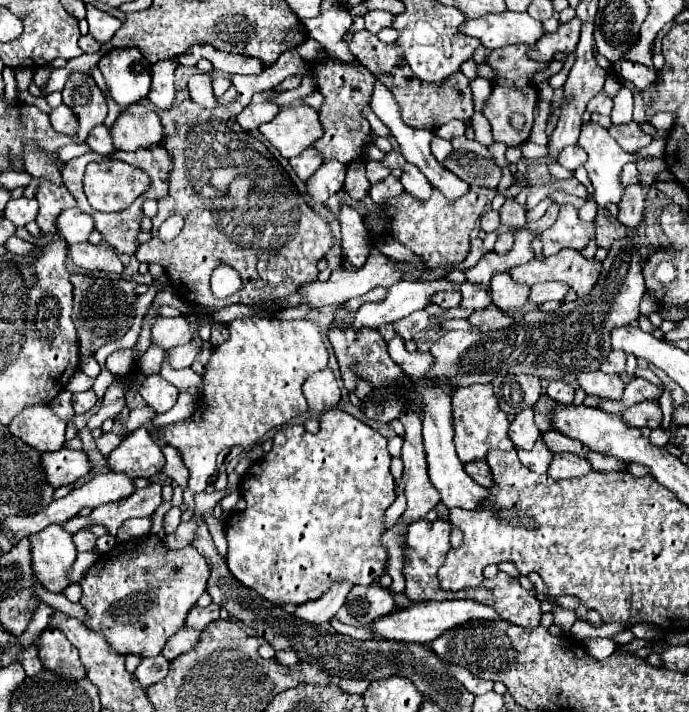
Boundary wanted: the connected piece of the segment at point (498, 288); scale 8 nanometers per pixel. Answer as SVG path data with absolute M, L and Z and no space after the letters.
M498 272L494 274L494 278L490 280L490 288L492 288L492 300L500 310L522 310L524 302L528 300L530 288L516 284L508 272Z

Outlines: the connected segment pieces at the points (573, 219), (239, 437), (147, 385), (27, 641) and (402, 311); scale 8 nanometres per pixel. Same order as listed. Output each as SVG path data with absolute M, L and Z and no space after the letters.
M562 204L556 222L540 234L544 244L544 256L558 254L562 248L582 250L594 236L594 224L582 222L578 210L572 204Z
M238 318L228 324L230 330L230 340L224 342L222 346L216 346L212 360L210 360L210 370L204 376L204 394L198 402L198 408L188 420L164 426L164 428L154 428L150 422L156 416L148 406L132 410L128 416L128 432L134 432L140 426L146 426L150 432L156 430L158 436L178 448L182 452L182 460L186 468L190 470L190 480L184 490L184 504L188 510L182 514L182 522L190 520L194 514L194 496L198 492L204 492L208 482L212 480L216 472L216 456L220 450L230 448L230 446L242 446L242 448L252 448L258 438L262 438L268 430L290 422L292 418L304 414L308 410L306 398L302 394L302 384L306 378L318 370L324 370L328 364L326 348L322 342L320 326L310 320L276 320L276 318Z
M148 376L140 388L140 394L156 414L162 414L176 404L178 388L166 382L162 376Z
M42 602L42 604L34 610L34 616L32 616L32 620L30 620L28 628L24 630L24 634L20 634L20 636L18 636L18 642L20 642L24 648L28 648L28 646L36 640L36 636L38 636L38 634L48 626L48 622L50 622L52 614L54 614L54 608Z
M446 278L432 282L402 280L390 286L386 300L376 304L362 304L362 308L356 312L352 328L380 328L382 324L394 324L396 320L406 318L416 310L424 310L436 292L448 290L458 290L458 286Z

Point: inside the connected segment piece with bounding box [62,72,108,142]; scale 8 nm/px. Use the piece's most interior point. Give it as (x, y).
(82, 95)

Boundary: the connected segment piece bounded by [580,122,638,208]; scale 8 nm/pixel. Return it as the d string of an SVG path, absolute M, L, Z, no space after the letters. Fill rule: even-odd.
M586 122L582 126L582 134L580 134L580 146L588 152L588 160L584 164L588 178L592 180L592 186L596 188L596 202L600 208L604 208L606 204L618 204L622 200L624 194L624 186L620 184L620 172L622 166L629 162L636 163L638 156L636 154L628 154L624 152L618 142L608 134L608 130L604 130L600 124L596 122Z

